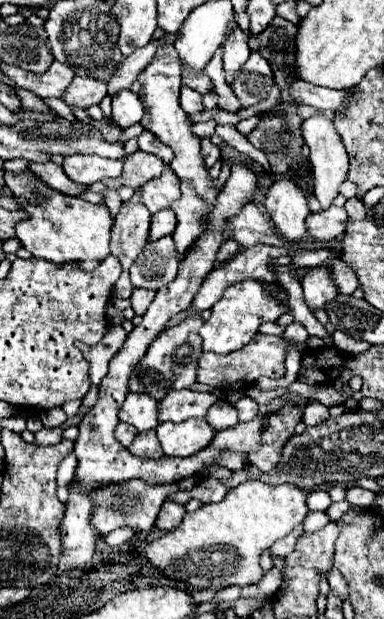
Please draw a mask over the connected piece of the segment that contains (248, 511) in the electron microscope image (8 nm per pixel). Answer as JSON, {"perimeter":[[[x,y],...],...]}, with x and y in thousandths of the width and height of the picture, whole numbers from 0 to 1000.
{"perimeter":[[[641,777],[620,787],[599,790],[594,800],[573,813],[542,813],[526,816],[500,832],[479,832],[464,855],[432,861],[427,868],[396,874],[380,884],[380,900],[401,916],[411,916],[432,932],[474,935],[500,952],[573,952],[573,948],[641,948],[656,942],[672,942],[688,926],[677,916],[677,897],[724,871],[745,868],[766,851],[776,851],[792,835],[802,832],[797,816],[802,796],[771,784],[740,780],[740,784],[693,784],[682,777]]]}

